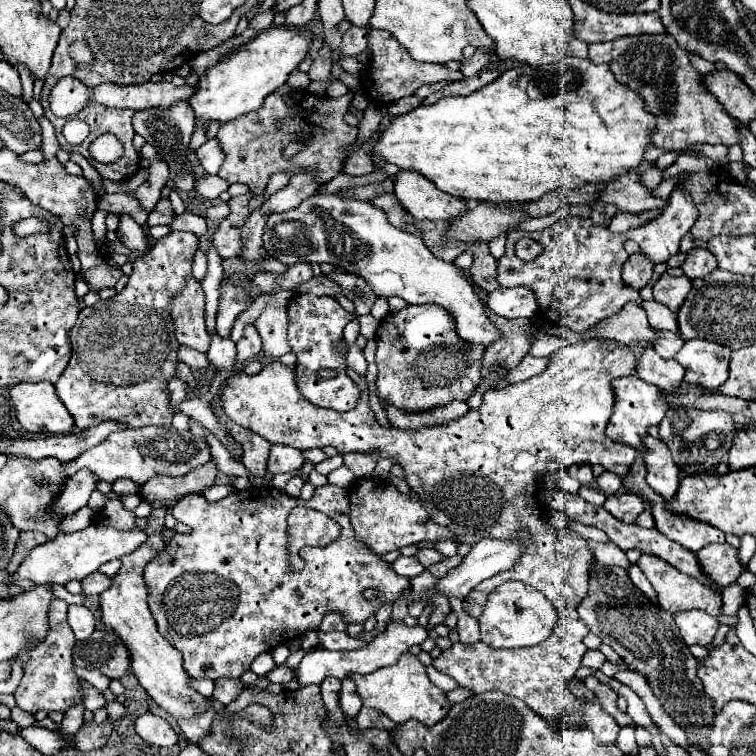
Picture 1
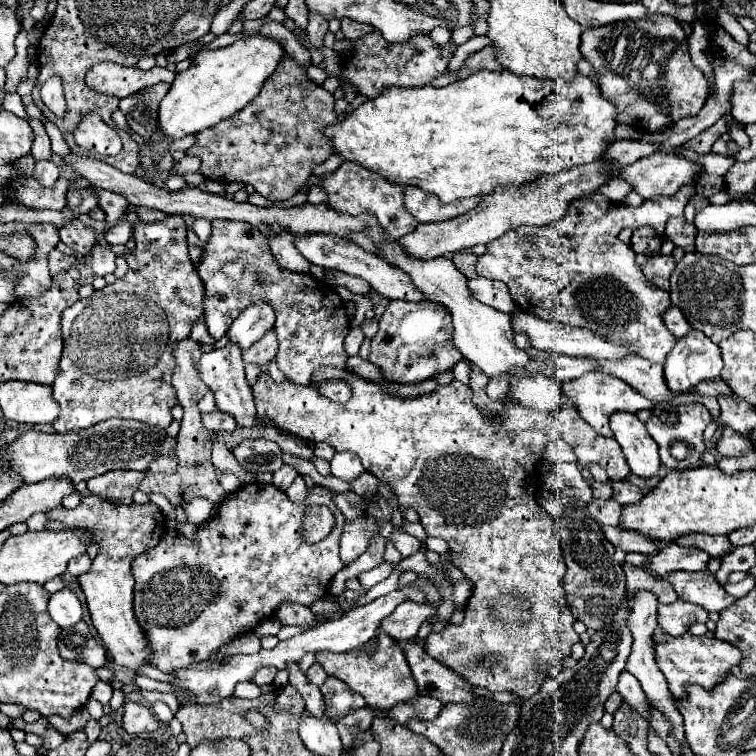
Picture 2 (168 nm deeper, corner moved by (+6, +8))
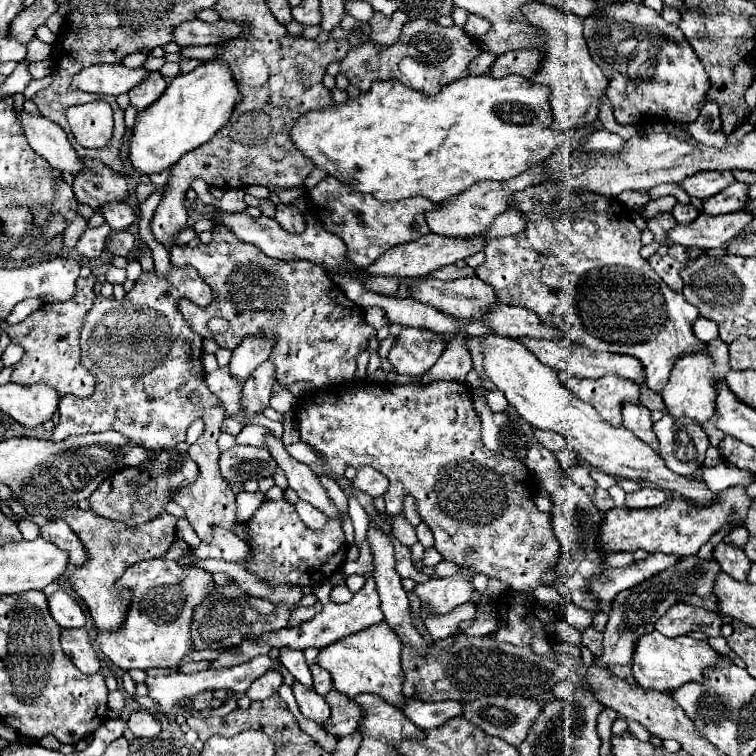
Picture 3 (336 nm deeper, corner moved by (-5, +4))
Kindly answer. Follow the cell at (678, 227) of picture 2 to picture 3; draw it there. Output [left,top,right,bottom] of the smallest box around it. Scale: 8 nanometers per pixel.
[671,203,699,223]

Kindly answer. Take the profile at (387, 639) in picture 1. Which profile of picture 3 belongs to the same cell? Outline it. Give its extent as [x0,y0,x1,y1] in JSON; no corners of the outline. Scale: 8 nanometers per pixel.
[413,569,473,615]

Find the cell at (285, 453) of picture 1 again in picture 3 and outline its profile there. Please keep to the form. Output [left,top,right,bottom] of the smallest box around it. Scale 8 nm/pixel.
[219,445,277,487]

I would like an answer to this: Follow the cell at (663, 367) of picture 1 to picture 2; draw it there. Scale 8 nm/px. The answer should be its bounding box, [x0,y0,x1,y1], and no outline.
[512,309,630,361]

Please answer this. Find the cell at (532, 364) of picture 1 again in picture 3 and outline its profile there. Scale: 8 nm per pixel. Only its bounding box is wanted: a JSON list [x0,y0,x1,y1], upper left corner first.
[487,391,507,411]

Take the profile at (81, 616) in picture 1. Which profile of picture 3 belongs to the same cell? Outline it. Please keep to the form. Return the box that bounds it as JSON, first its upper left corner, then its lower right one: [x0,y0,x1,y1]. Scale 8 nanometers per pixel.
[49,591,85,629]

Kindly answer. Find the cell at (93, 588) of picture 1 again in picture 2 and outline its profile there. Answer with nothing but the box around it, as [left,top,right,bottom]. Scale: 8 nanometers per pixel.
[68,553,92,577]

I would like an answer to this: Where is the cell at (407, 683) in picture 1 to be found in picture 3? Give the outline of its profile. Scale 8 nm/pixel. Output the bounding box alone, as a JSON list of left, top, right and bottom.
[317,621,405,707]

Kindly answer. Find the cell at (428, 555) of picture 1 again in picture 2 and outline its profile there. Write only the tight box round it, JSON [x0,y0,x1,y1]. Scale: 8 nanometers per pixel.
[390,531,422,557]

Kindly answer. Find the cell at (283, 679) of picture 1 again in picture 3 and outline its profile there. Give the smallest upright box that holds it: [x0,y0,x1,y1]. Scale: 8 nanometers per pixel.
[247,671,283,701]

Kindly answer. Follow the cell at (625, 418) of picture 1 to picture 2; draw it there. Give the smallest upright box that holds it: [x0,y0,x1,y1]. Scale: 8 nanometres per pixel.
[560,371,654,437]

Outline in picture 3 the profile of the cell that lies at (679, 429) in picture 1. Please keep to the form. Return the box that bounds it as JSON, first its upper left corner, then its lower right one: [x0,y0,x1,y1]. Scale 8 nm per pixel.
[653,413,709,477]

